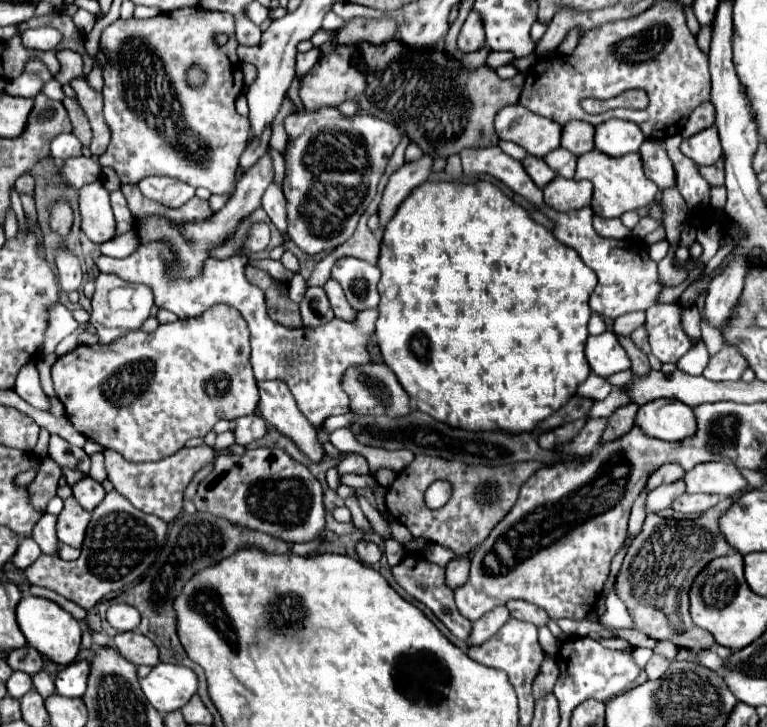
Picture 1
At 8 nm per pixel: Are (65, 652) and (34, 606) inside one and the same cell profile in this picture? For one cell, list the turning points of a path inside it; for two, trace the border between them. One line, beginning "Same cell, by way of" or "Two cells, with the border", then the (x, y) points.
Same cell, by way of (65, 645)

